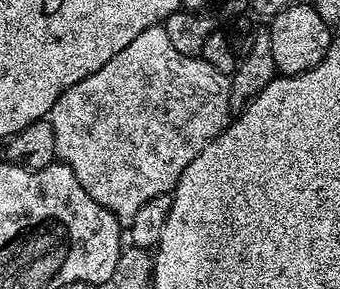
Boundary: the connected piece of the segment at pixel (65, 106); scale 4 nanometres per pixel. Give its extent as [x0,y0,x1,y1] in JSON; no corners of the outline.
[48,25,232,225]

